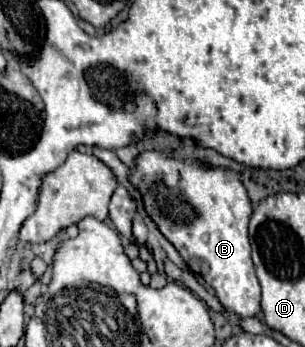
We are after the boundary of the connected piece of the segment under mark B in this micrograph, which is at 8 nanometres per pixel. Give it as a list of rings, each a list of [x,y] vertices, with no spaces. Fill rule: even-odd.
[[[148,151],[138,155],[136,167],[132,173],[132,183],[140,189],[144,207],[148,215],[154,219],[162,235],[178,249],[186,265],[202,275],[202,279],[216,291],[218,301],[226,311],[236,313],[238,317],[256,317],[260,315],[260,283],[254,273],[252,257],[250,257],[250,241],[248,224],[252,205],[244,185],[240,183],[240,175],[230,169],[208,169],[196,161],[176,161],[158,151]]]

